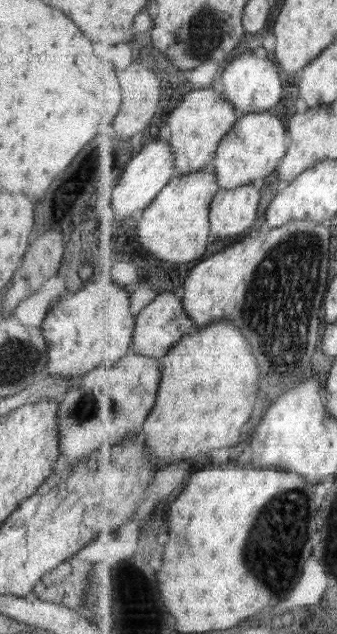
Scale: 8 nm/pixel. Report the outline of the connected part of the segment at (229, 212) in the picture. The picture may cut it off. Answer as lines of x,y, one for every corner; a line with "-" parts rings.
247,184
240,188
224,188
213,204
212,228
216,236
236,238
248,234
256,226
262,206
261,184

